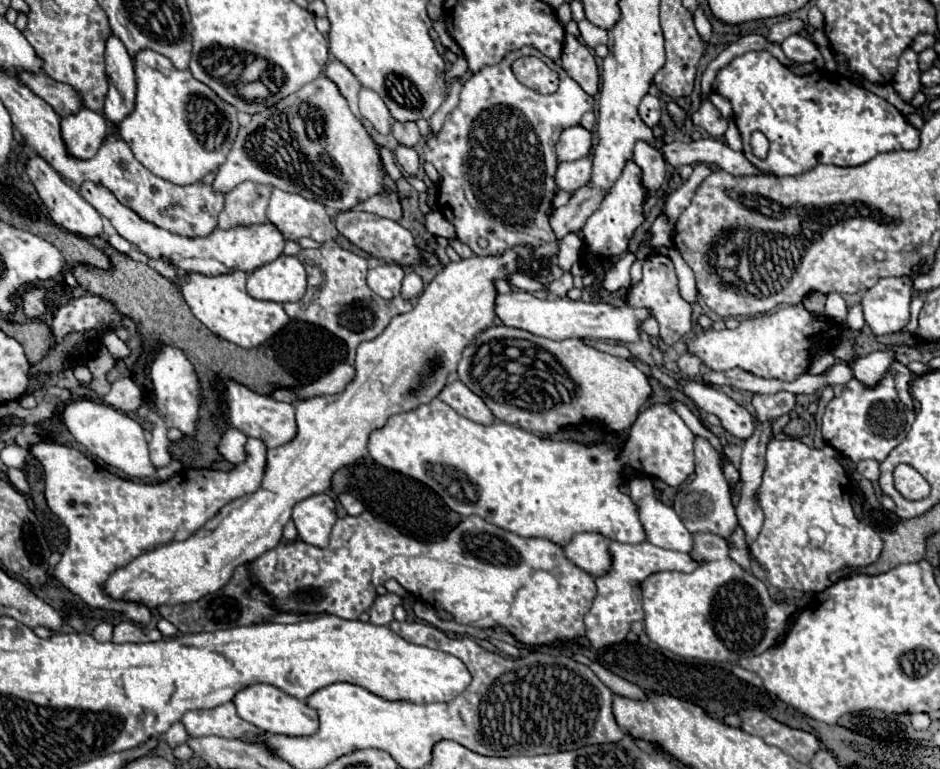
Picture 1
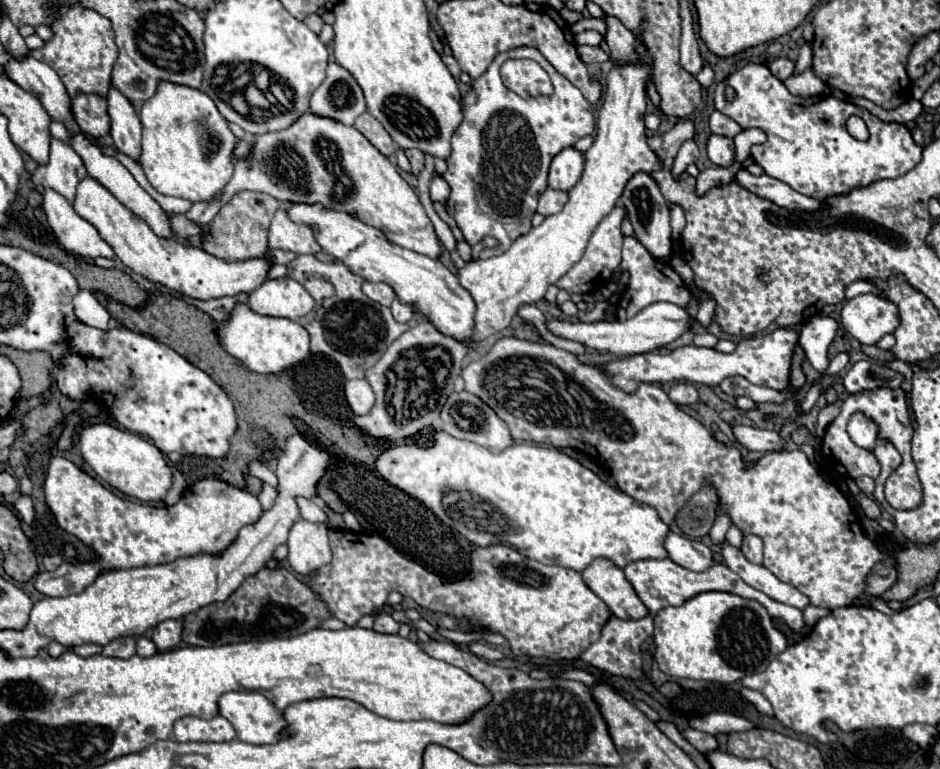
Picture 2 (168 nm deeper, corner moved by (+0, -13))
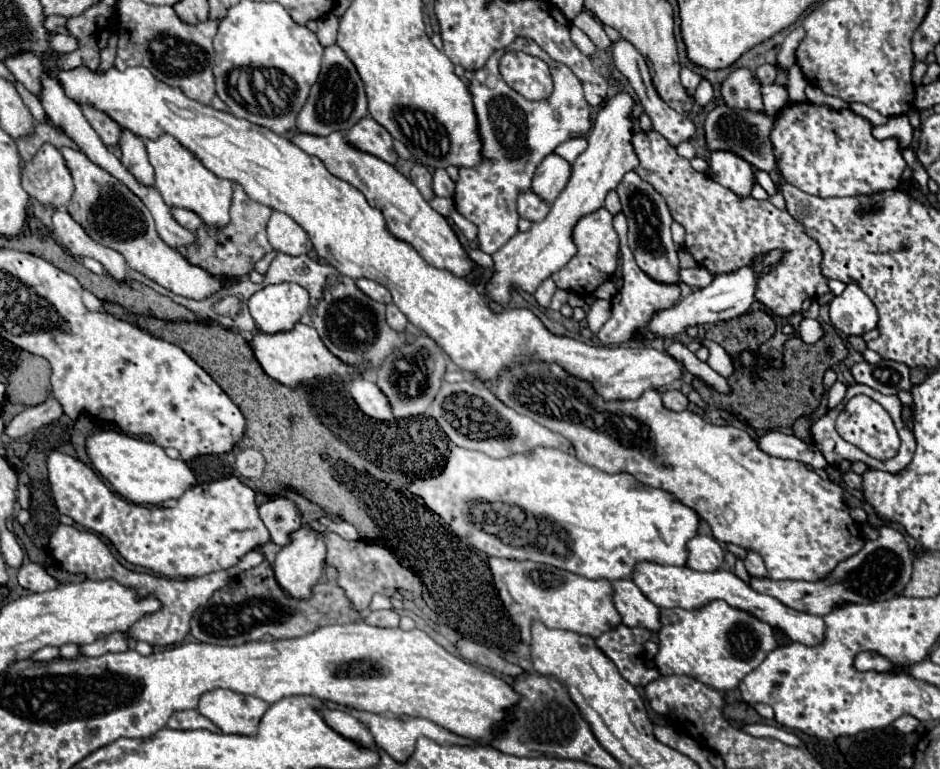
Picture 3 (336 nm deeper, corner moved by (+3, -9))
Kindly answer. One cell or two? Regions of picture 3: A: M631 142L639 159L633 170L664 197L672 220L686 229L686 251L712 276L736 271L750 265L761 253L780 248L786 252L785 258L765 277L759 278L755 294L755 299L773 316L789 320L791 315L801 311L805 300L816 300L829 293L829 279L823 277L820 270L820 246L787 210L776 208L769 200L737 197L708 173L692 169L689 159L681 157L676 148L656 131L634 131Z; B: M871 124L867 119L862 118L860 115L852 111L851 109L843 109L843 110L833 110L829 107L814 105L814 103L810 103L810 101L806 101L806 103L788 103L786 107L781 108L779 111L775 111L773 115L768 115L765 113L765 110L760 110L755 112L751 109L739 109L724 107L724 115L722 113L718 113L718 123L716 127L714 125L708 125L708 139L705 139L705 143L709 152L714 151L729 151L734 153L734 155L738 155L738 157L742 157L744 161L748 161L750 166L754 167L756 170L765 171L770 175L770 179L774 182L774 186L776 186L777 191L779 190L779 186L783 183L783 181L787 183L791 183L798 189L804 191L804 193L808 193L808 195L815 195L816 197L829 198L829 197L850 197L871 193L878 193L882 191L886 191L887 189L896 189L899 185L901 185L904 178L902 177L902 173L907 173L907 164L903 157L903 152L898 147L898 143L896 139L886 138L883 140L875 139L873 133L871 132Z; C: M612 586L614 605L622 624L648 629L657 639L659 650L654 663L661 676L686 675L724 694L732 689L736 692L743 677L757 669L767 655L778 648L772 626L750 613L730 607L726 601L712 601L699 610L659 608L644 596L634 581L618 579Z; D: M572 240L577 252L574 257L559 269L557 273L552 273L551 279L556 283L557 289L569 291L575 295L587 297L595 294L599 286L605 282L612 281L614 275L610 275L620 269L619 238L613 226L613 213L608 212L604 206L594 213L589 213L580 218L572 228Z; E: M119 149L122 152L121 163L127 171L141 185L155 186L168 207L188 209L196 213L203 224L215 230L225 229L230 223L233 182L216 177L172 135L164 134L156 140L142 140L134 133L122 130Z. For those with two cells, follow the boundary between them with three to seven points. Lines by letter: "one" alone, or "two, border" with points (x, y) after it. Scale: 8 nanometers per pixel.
A: one
B: two, border (781, 110), (770, 130), (769, 139), (773, 147), (778, 170), (784, 180)
C: two, border (661, 608), (659, 611), (659, 621), (661, 624), (655, 636)
D: one
E: two, border (143, 140), (148, 160), (153, 168), (155, 185)

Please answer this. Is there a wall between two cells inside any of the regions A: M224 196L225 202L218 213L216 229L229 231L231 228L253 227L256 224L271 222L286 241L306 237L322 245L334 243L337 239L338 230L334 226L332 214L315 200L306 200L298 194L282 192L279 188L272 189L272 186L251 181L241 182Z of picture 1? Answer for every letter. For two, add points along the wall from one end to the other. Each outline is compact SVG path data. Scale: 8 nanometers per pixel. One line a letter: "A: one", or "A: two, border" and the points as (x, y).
A: two, border (272, 189), (265, 211), (268, 221)

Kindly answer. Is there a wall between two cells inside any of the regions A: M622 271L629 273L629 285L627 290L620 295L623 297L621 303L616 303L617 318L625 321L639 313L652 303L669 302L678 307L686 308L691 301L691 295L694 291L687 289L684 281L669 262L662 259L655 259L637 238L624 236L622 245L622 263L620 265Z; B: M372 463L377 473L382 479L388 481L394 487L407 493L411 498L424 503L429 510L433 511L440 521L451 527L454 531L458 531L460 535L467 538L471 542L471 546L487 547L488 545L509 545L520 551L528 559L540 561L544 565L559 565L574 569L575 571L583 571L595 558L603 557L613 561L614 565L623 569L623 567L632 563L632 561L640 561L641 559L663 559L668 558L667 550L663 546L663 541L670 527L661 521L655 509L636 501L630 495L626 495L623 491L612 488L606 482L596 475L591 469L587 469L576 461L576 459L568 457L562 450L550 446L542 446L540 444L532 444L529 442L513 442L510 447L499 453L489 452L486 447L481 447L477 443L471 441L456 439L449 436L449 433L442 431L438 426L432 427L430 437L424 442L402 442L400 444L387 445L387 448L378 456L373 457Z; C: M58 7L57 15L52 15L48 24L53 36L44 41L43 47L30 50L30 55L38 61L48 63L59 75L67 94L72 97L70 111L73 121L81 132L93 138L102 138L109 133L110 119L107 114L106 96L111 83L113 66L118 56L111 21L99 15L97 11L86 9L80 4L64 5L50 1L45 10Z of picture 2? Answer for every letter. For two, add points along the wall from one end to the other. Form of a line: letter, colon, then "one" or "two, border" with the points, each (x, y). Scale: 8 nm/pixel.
A: one
B: one
C: two, border (105, 97), (98, 94), (81, 92), (72, 98)

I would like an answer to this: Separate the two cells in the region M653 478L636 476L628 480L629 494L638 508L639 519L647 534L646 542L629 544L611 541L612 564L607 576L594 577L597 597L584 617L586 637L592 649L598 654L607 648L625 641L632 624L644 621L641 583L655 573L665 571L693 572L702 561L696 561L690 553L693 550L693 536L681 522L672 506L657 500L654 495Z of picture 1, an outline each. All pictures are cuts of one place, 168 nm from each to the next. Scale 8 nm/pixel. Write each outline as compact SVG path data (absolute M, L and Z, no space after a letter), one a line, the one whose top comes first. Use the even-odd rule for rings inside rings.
M636 476L628 480L631 491L629 494L632 496L632 500L638 508L639 519L641 519L641 524L643 524L643 529L647 534L646 541L667 550L676 550L676 552L690 554L694 546L691 532L685 528L672 506L667 506L655 498L655 488L653 487L652 479L650 477Z
M611 541L609 545L612 564L607 576L594 577L597 586L597 597L593 599L591 609L584 617L586 637L592 649L598 654L605 653L607 648L625 641L632 624L644 621L642 607L641 583L655 573L665 571L693 572L702 561L696 561L690 554L667 550L651 542L629 544Z

